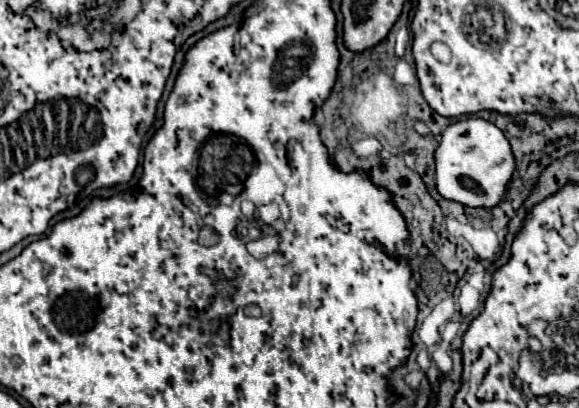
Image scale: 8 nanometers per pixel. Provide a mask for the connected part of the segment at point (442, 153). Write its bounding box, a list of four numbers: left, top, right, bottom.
[434,118,514,206]

